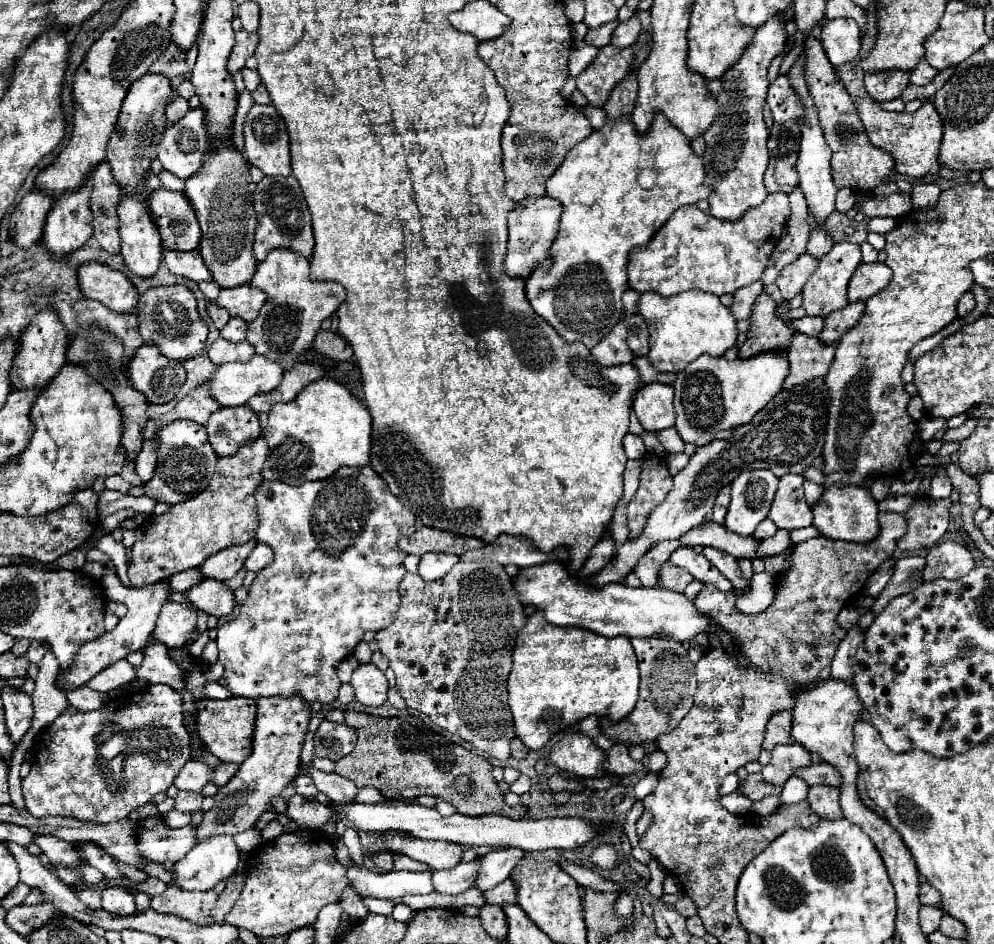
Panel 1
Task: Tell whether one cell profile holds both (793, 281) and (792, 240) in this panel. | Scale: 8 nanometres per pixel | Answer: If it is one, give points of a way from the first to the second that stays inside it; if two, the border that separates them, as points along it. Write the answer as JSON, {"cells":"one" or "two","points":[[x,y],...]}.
{"cells":"two","points":[[775,283],[781,269],[785,265],[789,265],[799,255],[806,253]]}

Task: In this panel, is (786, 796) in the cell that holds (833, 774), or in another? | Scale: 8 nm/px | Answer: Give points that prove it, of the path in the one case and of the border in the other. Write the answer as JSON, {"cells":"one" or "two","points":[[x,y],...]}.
{"cells":"two","points":[[794,776],[800,777],[801,779],[803,779],[803,781],[805,781],[805,783],[807,783],[807,785],[810,786]]}

